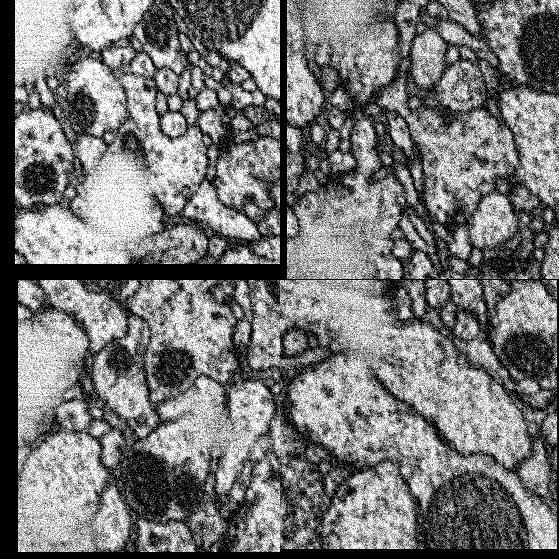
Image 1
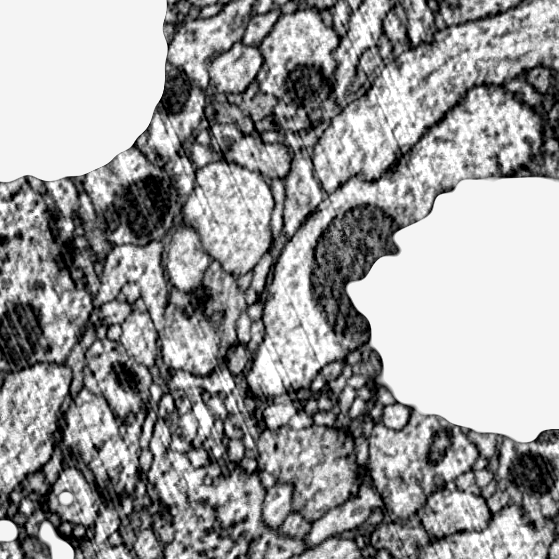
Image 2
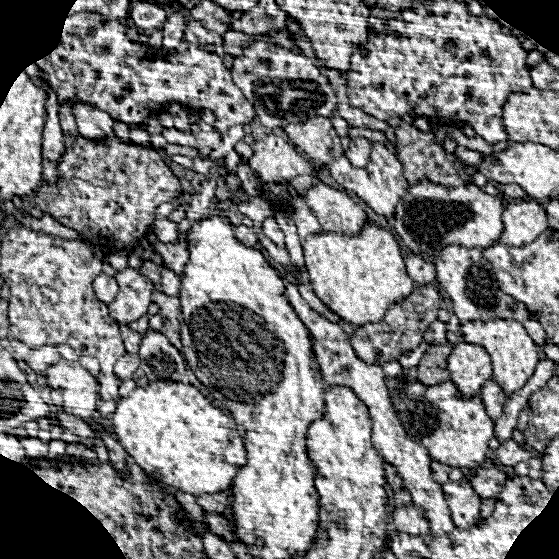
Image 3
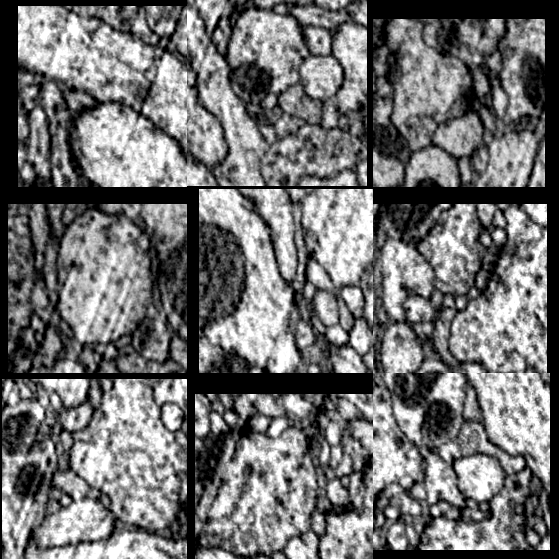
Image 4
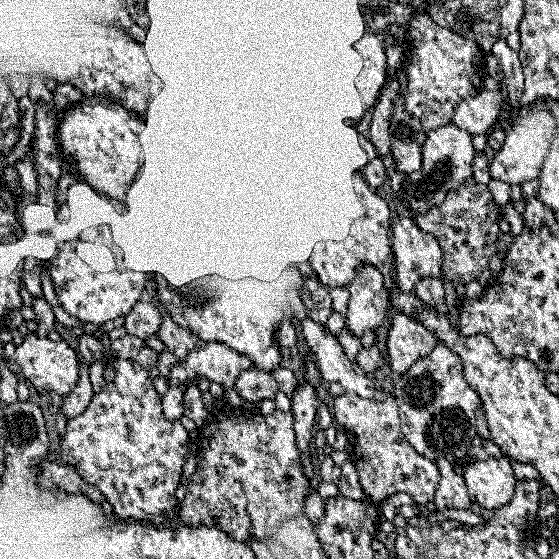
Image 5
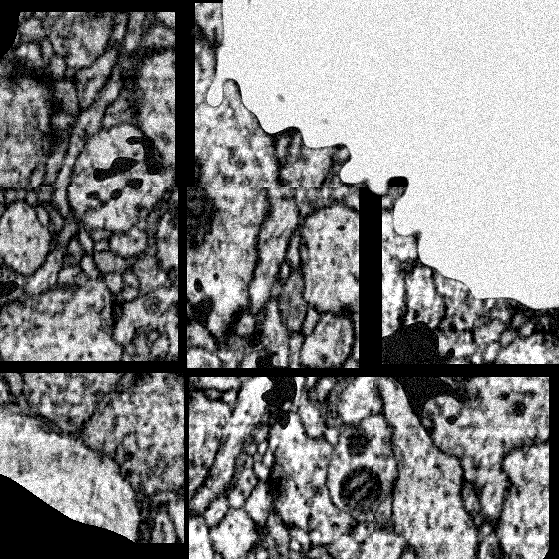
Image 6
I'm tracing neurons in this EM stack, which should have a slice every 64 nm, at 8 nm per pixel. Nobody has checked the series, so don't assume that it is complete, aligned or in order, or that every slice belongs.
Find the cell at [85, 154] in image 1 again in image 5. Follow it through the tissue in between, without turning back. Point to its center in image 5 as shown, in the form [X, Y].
[77, 404]

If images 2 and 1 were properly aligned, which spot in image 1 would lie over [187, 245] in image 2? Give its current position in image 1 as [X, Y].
[109, 517]

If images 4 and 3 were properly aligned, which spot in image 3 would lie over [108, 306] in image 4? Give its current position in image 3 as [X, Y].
[162, 417]

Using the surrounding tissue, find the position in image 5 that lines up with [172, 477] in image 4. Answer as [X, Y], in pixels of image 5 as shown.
[170, 471]

